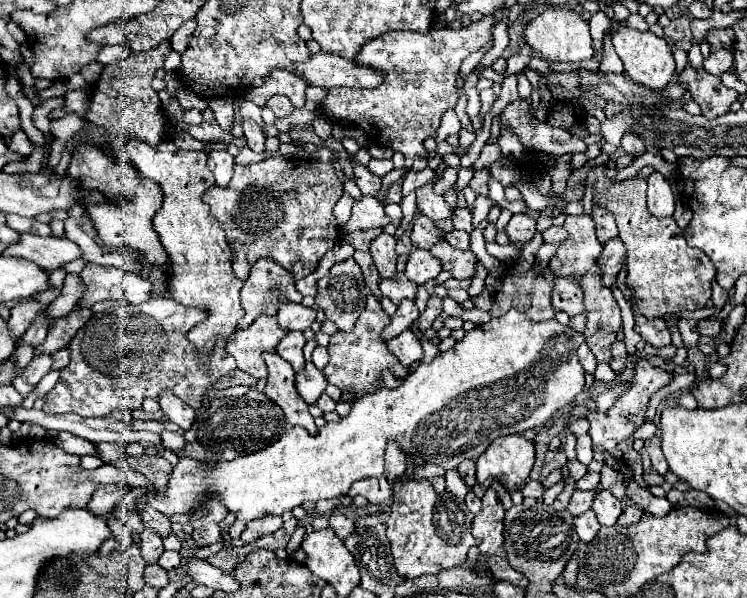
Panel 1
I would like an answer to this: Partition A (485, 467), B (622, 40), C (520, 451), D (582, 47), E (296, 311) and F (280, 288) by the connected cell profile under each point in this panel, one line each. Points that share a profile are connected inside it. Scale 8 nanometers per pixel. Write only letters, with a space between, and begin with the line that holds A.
A C
B
D
E
F

